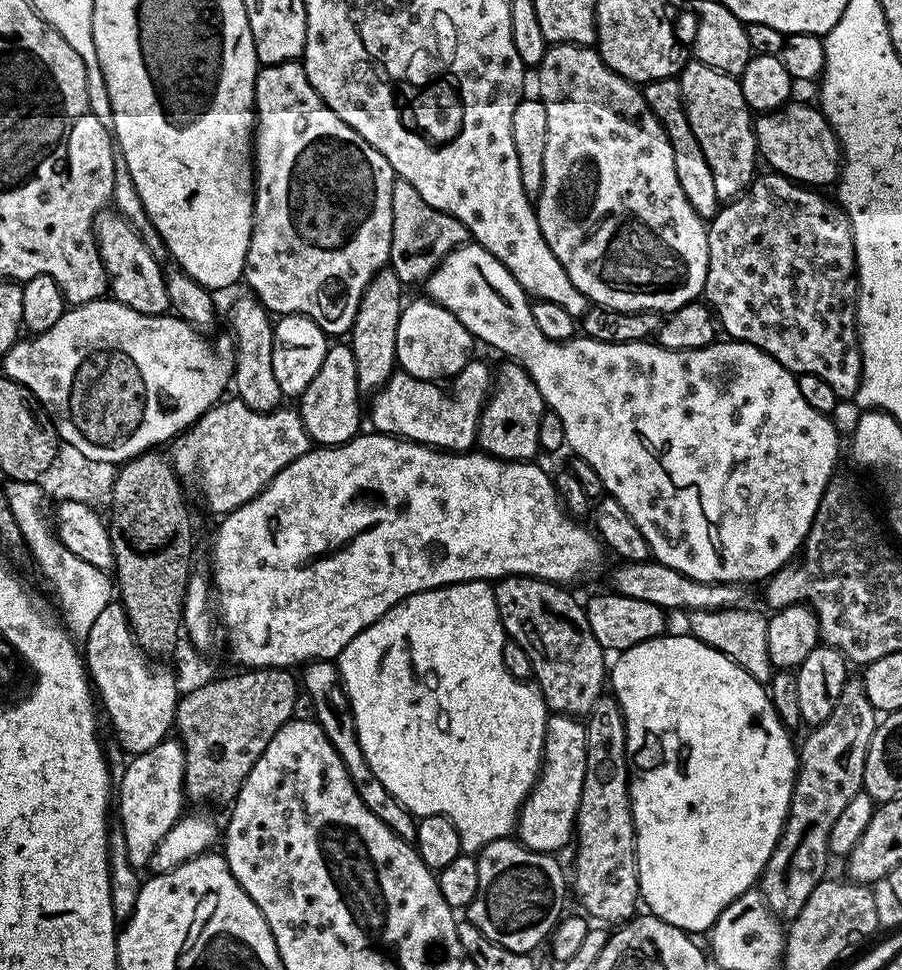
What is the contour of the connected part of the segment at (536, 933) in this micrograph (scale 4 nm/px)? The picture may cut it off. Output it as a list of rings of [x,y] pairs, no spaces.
[[[516,838],[495,840],[481,848],[476,856],[478,894],[466,910],[468,921],[506,950],[535,953],[535,948],[551,937],[565,911],[566,872],[564,876],[556,859],[547,852],[530,850]]]

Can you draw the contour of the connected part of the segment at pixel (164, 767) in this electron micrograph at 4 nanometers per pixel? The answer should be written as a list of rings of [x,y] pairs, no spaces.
[[[169,738],[129,761],[120,776],[120,828],[124,831],[124,852],[129,862],[144,870],[154,850],[158,850],[158,842],[170,834],[185,811],[184,745],[179,739]]]

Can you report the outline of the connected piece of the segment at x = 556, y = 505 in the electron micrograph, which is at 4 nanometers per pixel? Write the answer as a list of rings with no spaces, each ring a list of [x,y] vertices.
[[[358,434],[353,440],[347,440],[345,444],[337,444],[335,446],[316,446],[306,454],[302,454],[302,458],[298,458],[294,462],[290,462],[290,466],[286,466],[274,477],[267,487],[250,502],[246,502],[241,508],[235,508],[232,512],[227,513],[223,517],[224,520],[216,528],[216,537],[212,540],[212,572],[210,571],[210,580],[214,585],[214,596],[218,601],[218,616],[222,621],[223,627],[226,629],[226,644],[228,640],[228,648],[232,651],[232,656],[238,663],[244,664],[245,669],[253,668],[286,668],[291,669],[292,664],[303,666],[313,660],[331,660],[335,661],[339,657],[340,651],[354,639],[359,632],[366,630],[376,620],[380,620],[388,611],[392,609],[398,602],[405,600],[407,596],[413,596],[419,592],[425,592],[431,588],[442,588],[446,584],[461,584],[467,580],[486,580],[495,582],[506,576],[535,576],[537,580],[551,580],[557,586],[568,586],[571,580],[576,580],[579,576],[587,574],[591,568],[596,568],[600,564],[600,559],[606,556],[605,549],[600,543],[600,537],[596,535],[591,527],[583,528],[579,519],[568,515],[558,493],[551,475],[547,476],[542,469],[536,465],[536,462],[525,462],[522,460],[500,460],[496,456],[487,456],[485,452],[479,450],[469,450],[466,452],[446,452],[428,447],[426,444],[413,444],[411,440],[397,438],[395,436],[386,436],[383,434],[371,434],[372,436],[364,436]]]

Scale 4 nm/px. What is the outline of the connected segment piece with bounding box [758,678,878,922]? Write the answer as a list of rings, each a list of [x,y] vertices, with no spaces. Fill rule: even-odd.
[[[849,678],[842,686],[842,698],[838,698],[838,706],[834,706],[830,718],[815,725],[804,745],[799,745],[796,785],[788,820],[758,881],[758,891],[766,898],[766,906],[770,906],[781,921],[792,921],[802,906],[806,906],[806,898],[810,898],[825,879],[832,827],[838,822],[842,810],[850,806],[850,798],[863,789],[866,754],[877,723],[878,713],[874,706],[870,706],[870,698],[866,698],[863,679]]]

